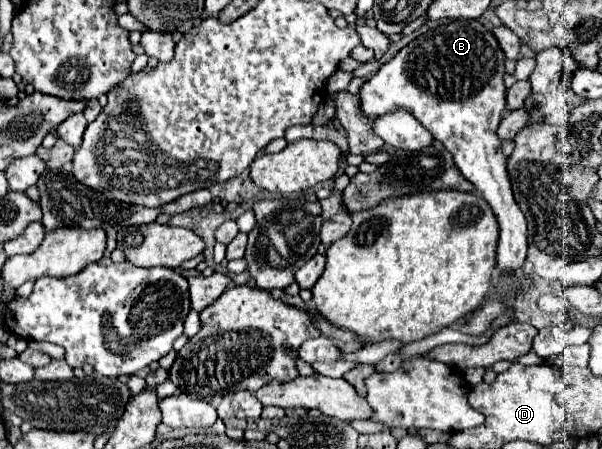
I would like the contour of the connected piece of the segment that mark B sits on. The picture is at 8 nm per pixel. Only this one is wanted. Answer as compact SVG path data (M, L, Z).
M461 20L437 26L435 30L429 30L415 40L411 40L391 62L383 64L371 78L365 80L365 84L359 90L359 108L361 114L367 118L379 118L387 112L395 110L407 110L411 112L431 134L435 140L439 140L453 156L457 168L461 174L477 188L477 192L487 200L491 206L497 224L499 224L499 246L497 246L497 266L499 270L519 270L525 262L527 254L527 222L523 212L519 210L517 202L513 200L511 182L505 170L507 158L501 152L501 140L495 134L501 112L505 110L505 86L503 86L503 50L499 50L499 44L495 42L495 36L477 20Z

